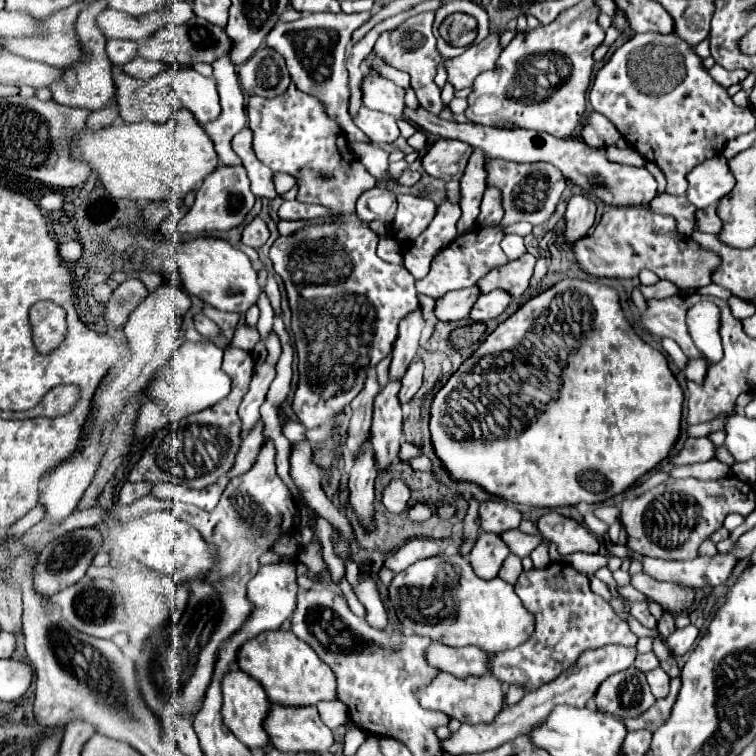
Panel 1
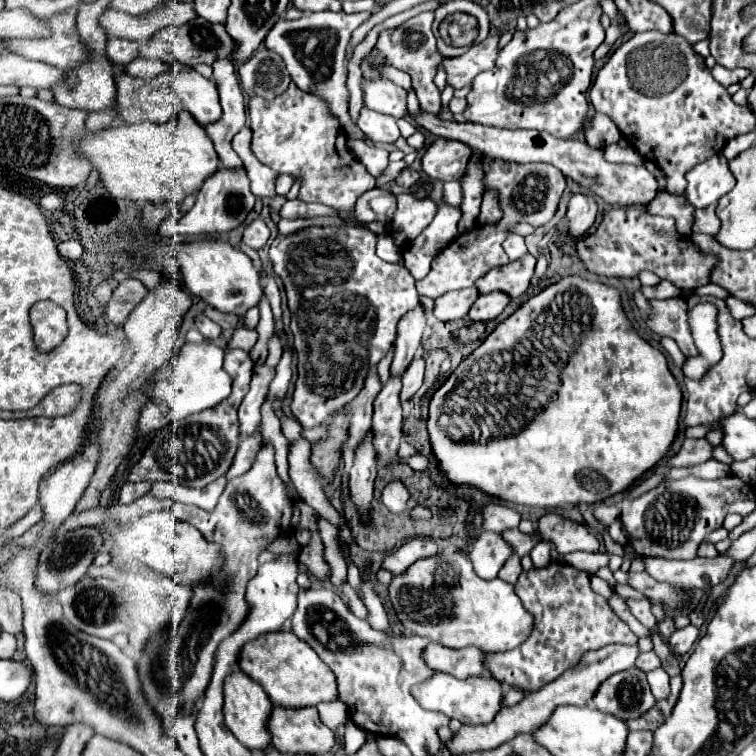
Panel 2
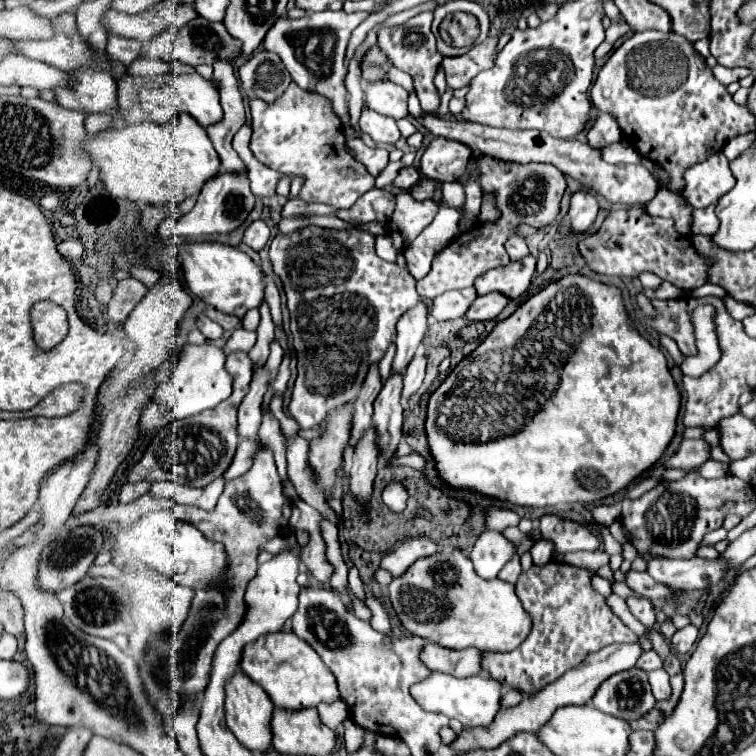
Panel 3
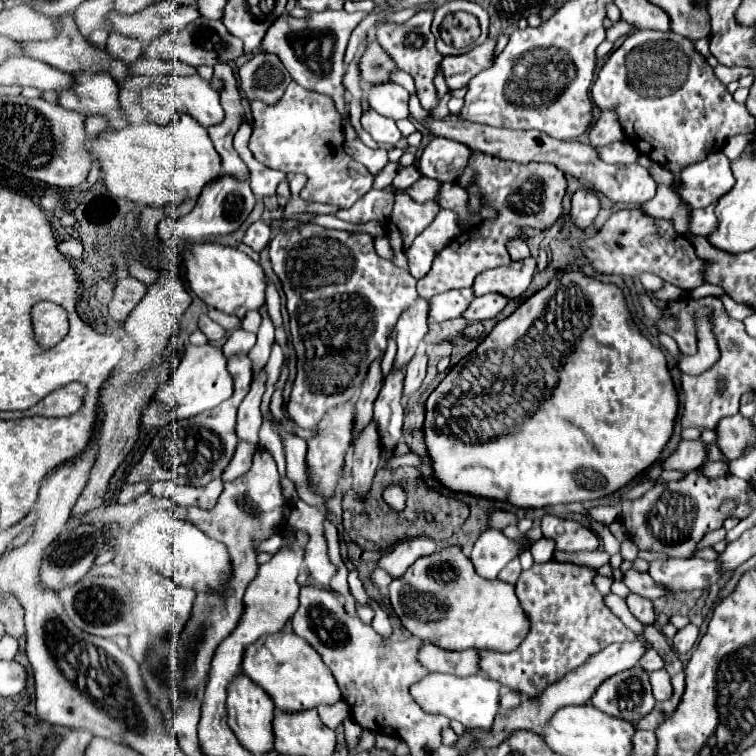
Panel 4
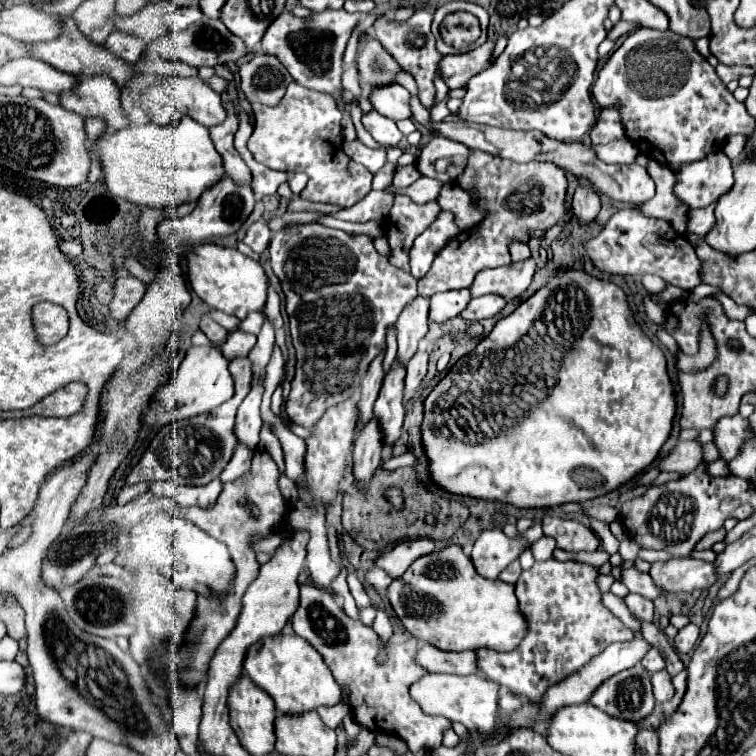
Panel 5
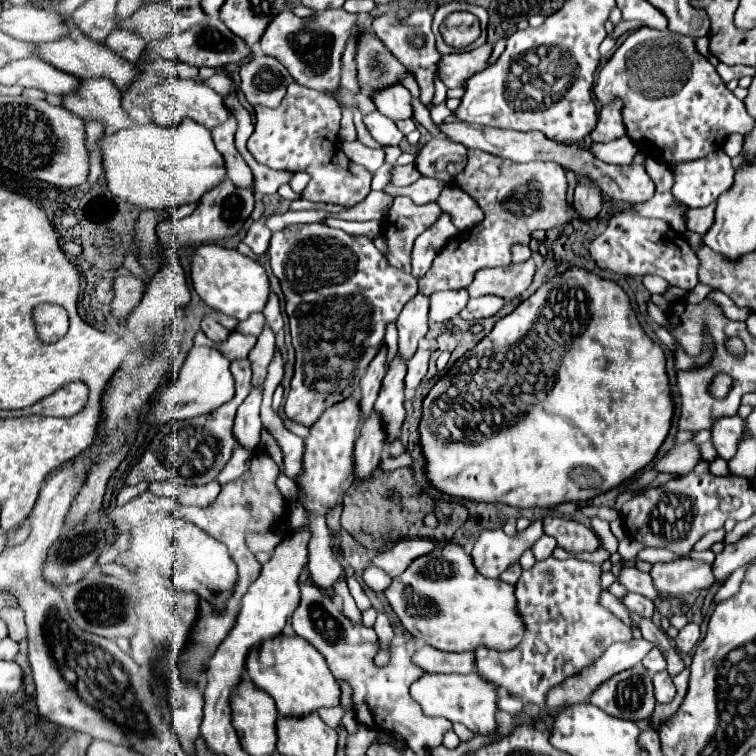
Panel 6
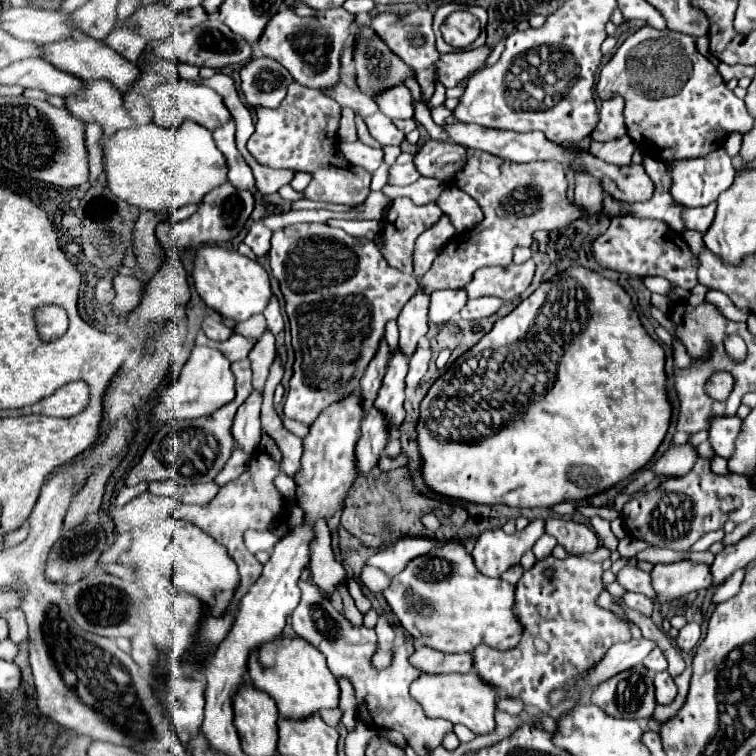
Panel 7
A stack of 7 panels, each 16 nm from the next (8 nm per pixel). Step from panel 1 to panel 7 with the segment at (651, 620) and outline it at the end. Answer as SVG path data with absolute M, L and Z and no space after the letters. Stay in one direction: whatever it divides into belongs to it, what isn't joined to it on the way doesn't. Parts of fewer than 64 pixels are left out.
M626 592L622 598L624 598L624 602L626 602L628 608L632 608L632 610L636 610L636 612L642 612L642 614L646 614L646 616L652 614L654 604L652 604L652 600L650 600L648 596L644 596L644 594L634 594L634 592Z

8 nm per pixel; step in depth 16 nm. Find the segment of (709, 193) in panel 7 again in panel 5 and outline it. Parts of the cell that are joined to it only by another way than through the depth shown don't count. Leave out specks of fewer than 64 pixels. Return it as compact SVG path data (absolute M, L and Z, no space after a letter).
M722 150L708 154L704 160L678 166L674 178L674 196L688 208L714 204L734 184L732 162Z

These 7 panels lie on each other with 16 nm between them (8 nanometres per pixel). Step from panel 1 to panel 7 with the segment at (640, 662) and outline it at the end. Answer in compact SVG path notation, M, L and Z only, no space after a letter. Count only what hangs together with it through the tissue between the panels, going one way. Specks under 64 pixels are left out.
M654 648L646 658L644 658L644 666L650 670L650 672L662 672L668 668L668 660L666 656L662 654L660 648Z

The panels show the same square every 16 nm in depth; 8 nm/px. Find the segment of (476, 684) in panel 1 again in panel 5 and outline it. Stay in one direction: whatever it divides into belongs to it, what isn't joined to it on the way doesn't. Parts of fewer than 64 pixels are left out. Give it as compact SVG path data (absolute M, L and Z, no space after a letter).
M426 674L418 682L410 686L410 696L422 706L422 710L430 716L444 716L452 722L464 724L472 732L492 732L496 724L498 712L498 684L492 680L484 680L484 676L468 674L468 676L450 676L450 674Z

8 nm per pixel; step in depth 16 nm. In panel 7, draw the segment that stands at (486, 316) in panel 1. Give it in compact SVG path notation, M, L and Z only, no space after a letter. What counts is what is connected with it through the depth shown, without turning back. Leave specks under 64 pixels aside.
M492 296L468 300L466 306L460 310L460 318L464 318L464 320L480 320L480 318L486 318L486 316L494 314L500 306L502 306L502 302L492 298Z

